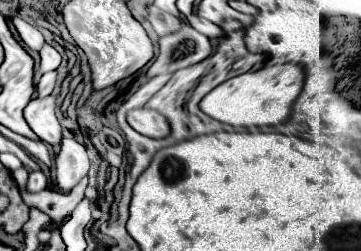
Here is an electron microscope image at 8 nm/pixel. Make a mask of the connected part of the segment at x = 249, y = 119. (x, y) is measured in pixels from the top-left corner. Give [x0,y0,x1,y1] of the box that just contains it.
[200,63,304,127]

